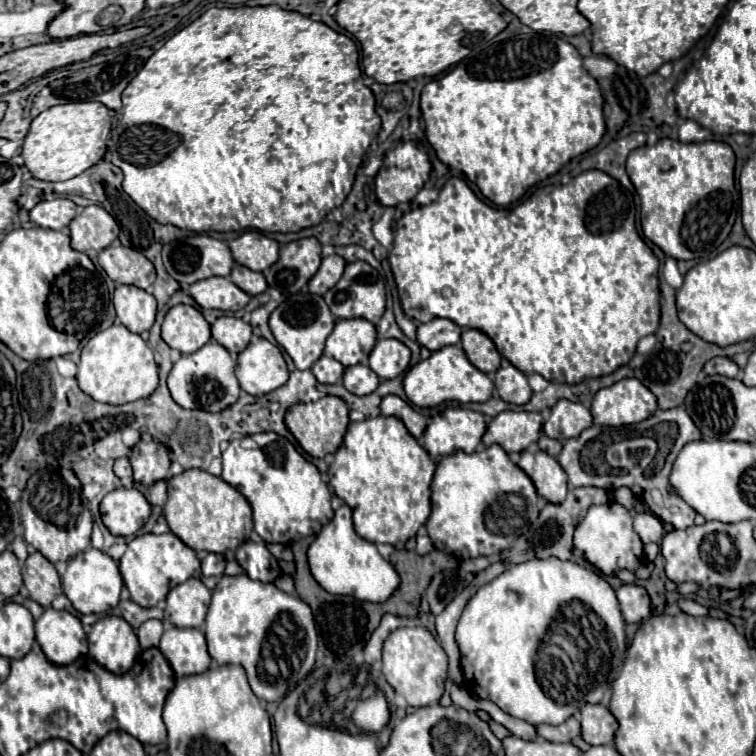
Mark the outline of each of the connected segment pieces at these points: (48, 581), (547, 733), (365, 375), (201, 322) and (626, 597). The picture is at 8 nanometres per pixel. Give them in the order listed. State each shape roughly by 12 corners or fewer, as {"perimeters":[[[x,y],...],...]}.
{"perimeters":[[[38,551],[22,575],[30,598],[44,608],[62,594],[56,568]],[[568,718],[560,726],[540,724],[538,736],[548,742],[570,742],[580,734],[580,722]],[[364,364],[346,368],[344,388],[356,396],[372,394],[380,378]],[[172,306],[162,340],[192,354],[212,340],[194,306]],[[638,584],[620,586],[616,598],[626,624],[650,614],[650,598]]]}

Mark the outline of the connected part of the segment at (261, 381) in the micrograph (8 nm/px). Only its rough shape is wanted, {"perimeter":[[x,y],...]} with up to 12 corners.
{"perimeter":[[254,338],[238,356],[236,378],[252,396],[288,380],[278,346]]}

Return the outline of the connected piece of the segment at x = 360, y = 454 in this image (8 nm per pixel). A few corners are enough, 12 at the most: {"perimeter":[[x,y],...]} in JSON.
{"perimeter":[[398,418],[350,422],[328,468],[368,542],[430,516],[434,462]]}

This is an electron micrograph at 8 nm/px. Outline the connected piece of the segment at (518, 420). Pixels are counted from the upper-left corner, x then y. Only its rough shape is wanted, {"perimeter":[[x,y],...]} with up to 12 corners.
{"perimeter":[[500,412],[484,446],[524,452],[542,436],[538,412]]}

